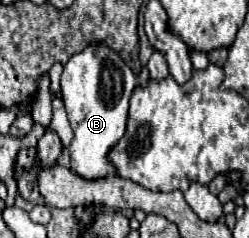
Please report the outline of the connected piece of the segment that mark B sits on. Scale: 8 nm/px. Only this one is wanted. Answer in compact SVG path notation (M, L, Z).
M91 45L87 47L87 51L73 55L65 65L61 75L61 93L69 123L75 133L69 145L71 171L75 171L79 177L103 179L115 173L115 167L107 159L107 153L125 133L127 107L137 85L137 75L133 75L125 61L107 45Z

